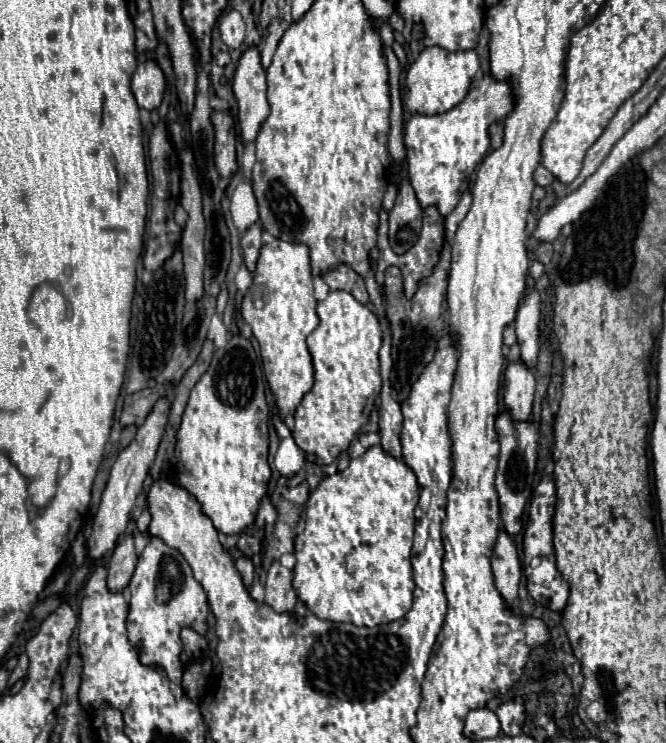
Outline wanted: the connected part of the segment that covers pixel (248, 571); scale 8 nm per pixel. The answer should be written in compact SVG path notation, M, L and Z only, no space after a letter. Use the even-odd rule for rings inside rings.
M242 556L242 558L238 558L238 560L236 560L236 568L238 568L238 572L242 574L244 586L246 586L246 588L250 588L252 578L254 578L254 564L252 564L252 560L250 560L250 558L246 558L246 556Z

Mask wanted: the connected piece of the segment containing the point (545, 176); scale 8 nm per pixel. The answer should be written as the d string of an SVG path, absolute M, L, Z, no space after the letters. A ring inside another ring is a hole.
M542 164L536 168L536 172L534 172L534 180L536 180L536 184L538 186L550 186L556 178L554 178L554 174L550 172L550 170L546 170Z

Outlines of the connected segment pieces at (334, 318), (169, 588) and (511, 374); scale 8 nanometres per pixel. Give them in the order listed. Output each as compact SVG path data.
M344 290L330 292L326 300L318 302L318 316L320 316L320 324L306 340L308 350L314 360L314 386L302 398L302 402L294 414L296 430L292 436L294 436L296 444L308 454L310 462L330 464L340 456L340 452L348 450L352 438L368 422L375 400L380 394L382 378L380 378L378 352L382 346L382 326L380 326L378 316L370 310L368 304L360 304L352 294L348 294Z
M150 538L142 556L138 558L136 572L130 580L130 610L126 618L128 640L138 652L138 658L146 666L160 666L174 684L182 678L182 640L180 630L192 628L200 636L206 636L208 624L206 616L210 612L206 602L206 592L194 580L192 570L184 556L166 546L160 538Z
M508 362L504 372L504 402L514 420L528 420L534 404L534 372L524 362Z

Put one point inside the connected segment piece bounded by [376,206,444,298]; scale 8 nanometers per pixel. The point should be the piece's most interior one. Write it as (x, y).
(416, 263)

